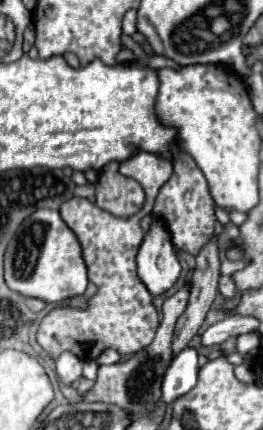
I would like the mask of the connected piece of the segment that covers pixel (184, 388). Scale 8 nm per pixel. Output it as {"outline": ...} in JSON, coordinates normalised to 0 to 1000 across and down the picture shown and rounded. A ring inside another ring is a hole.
{"outline":[[[700,812],[662,830],[616,881],[616,928],[654,937],[662,928],[715,914],[753,886],[753,821],[738,812]]]}

